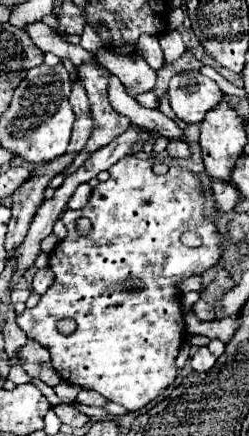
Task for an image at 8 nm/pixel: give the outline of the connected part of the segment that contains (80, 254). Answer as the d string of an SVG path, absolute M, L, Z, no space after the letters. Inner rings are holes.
M133 155L109 167L109 179L93 189L87 205L77 211L77 217L87 217L93 231L85 237L73 235L73 211L63 211L61 219L67 227L67 237L49 253L49 269L55 273L55 281L33 309L27 309L22 317L16 316L16 323L29 339L37 339L49 349L51 363L65 381L93 389L107 401L135 411L157 399L179 373L173 361L185 337L185 323L175 283L183 277L199 275L219 261L221 235L203 213L201 183L191 171L171 167L165 175L155 175L147 159ZM183 231L199 233L203 245L197 249L181 245L179 237ZM67 317L77 323L77 329L71 335L61 335L57 323Z

